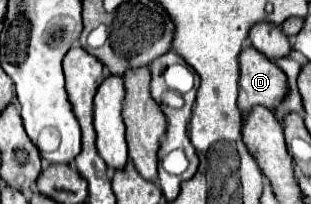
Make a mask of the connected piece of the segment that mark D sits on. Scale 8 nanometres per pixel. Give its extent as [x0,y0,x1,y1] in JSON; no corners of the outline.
[238,46,286,112]

